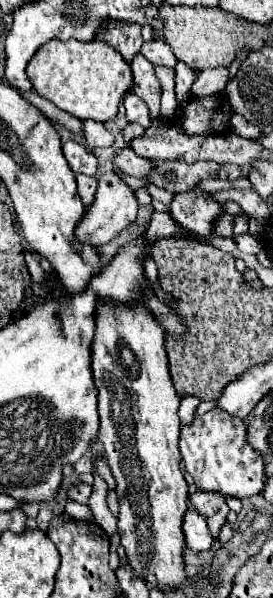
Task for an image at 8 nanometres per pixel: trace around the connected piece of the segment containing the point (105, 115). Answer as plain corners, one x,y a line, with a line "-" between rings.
53,39
45,43
27,65
27,77
37,93
53,101
61,111
85,121
111,121
117,115
123,95
133,87
133,75
123,55
105,41
81,43
77,39

